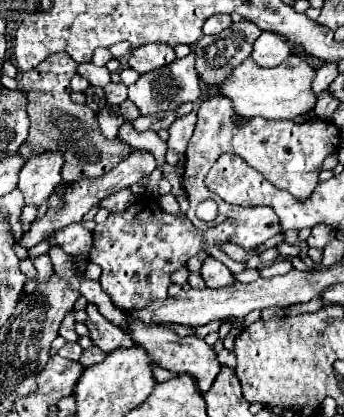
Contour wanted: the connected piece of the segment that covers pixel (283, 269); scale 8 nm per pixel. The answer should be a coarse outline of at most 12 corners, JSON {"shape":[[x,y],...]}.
{"shape":[[277,260],[260,270],[260,276],[284,275],[293,268],[288,260]]}

